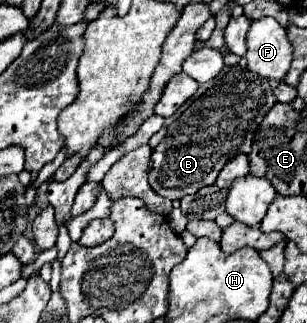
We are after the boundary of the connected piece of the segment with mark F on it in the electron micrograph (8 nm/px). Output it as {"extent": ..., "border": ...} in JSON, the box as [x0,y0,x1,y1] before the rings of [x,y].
{"extent":[247,18,291,80],"border":[[[275,18],[253,20],[247,34],[247,68],[263,78],[283,80],[291,66],[287,30]]]}

